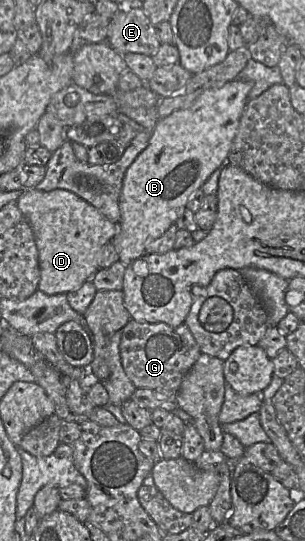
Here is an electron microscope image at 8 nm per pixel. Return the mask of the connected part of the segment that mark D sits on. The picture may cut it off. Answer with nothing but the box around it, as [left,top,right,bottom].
[16,188,117,295]

